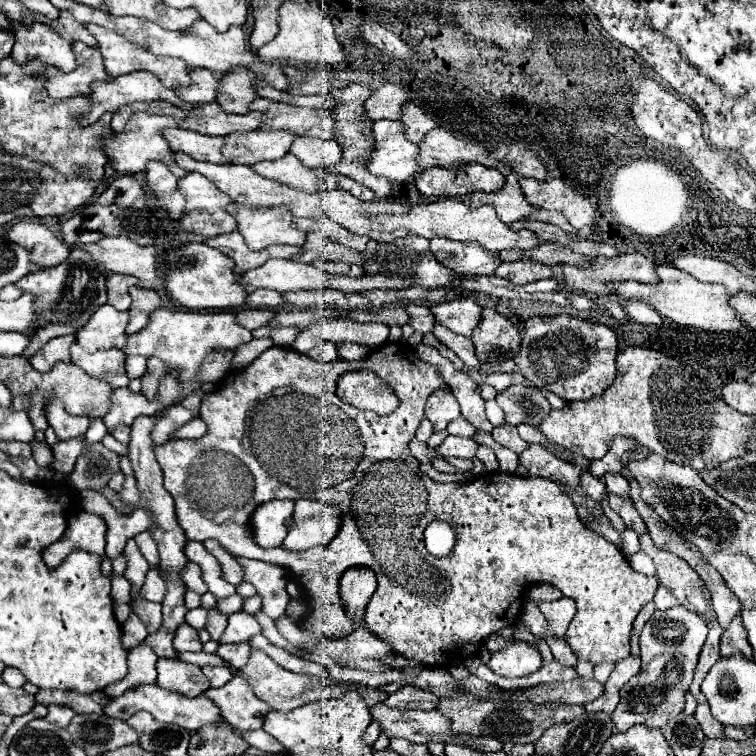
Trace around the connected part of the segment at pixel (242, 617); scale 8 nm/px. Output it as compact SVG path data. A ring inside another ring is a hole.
M236 612L228 618L228 626L224 634L220 636L222 644L236 644L236 642L246 642L252 636L260 634L260 624L252 614L246 612Z

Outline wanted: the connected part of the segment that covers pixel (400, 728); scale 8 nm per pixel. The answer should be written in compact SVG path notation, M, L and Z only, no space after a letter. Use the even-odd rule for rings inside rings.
M376 704L368 708L372 720L380 724L380 732L388 738L406 738L416 744L428 744L430 740L438 742L454 742L458 734L450 730L450 720L442 716L442 712L416 712L416 710L394 710L384 708L384 704Z

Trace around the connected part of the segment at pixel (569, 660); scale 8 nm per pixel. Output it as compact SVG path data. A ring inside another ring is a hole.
M548 638L548 646L550 646L550 650L552 650L554 658L556 658L562 666L572 666L572 668L576 666L578 658L572 654L572 650L570 650L570 646L566 644L566 640L564 640L564 638L558 638L558 640Z

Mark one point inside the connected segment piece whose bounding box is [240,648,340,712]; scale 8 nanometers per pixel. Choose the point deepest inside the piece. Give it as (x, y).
(283, 690)

